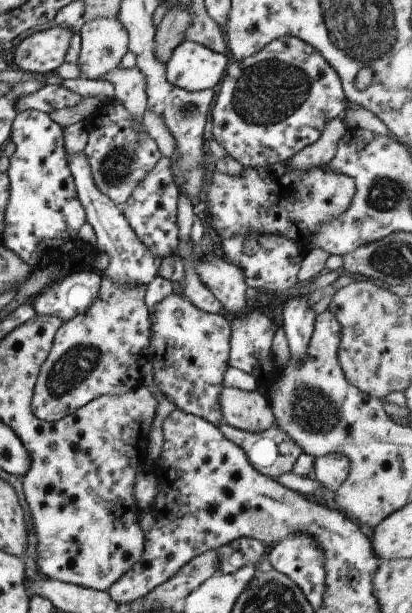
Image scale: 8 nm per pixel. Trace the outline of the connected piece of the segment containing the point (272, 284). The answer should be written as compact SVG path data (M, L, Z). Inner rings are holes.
M249 234L242 236L232 236L231 238L221 239L221 247L225 254L224 259L232 265L238 266L244 273L245 284L252 289L265 289L270 293L283 293L293 288L299 282L298 274L303 259L301 247L293 241L274 234ZM255 239L261 244L261 249L253 255L243 253L243 245L246 240Z

